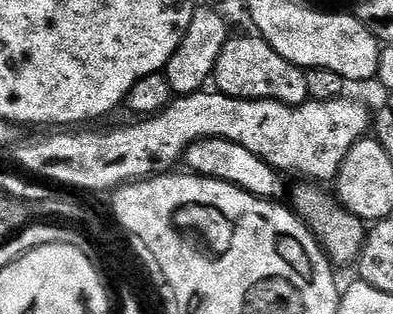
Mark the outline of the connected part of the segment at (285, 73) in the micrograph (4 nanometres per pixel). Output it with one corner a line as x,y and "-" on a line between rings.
228,37
225,48
221,48
221,56
217,56
213,86
225,96
253,100
273,100
286,106
302,106
308,101
305,88
307,70
302,66
294,66
287,54
279,54
265,38

